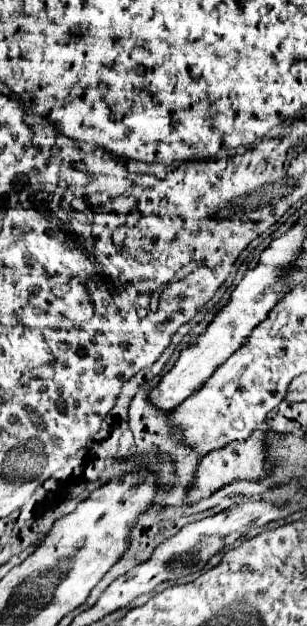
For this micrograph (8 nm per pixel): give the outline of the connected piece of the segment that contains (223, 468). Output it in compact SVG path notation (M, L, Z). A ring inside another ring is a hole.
M254 431L248 439L240 439L236 443L228 443L228 447L220 447L216 451L210 451L196 469L196 479L188 489L188 503L196 503L220 487L232 483L234 479L258 479L266 475L266 463L264 463L264 435L262 431Z

